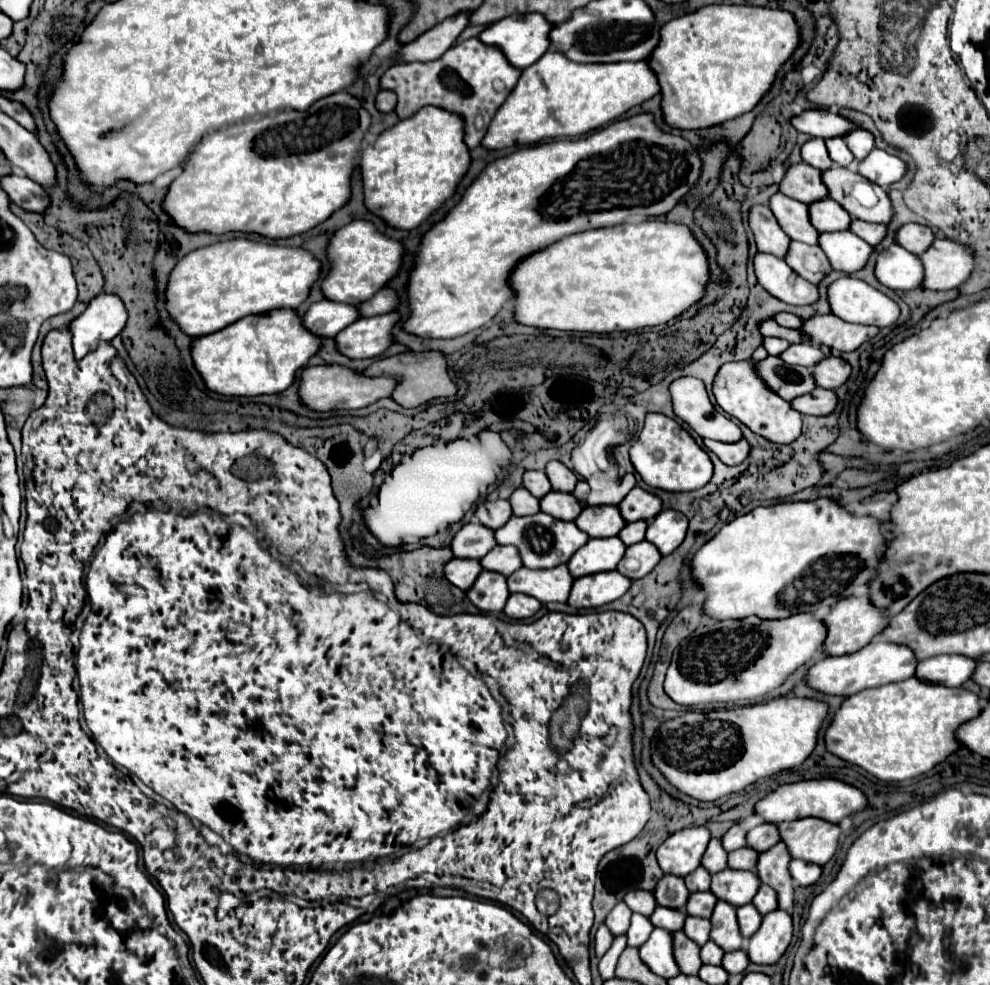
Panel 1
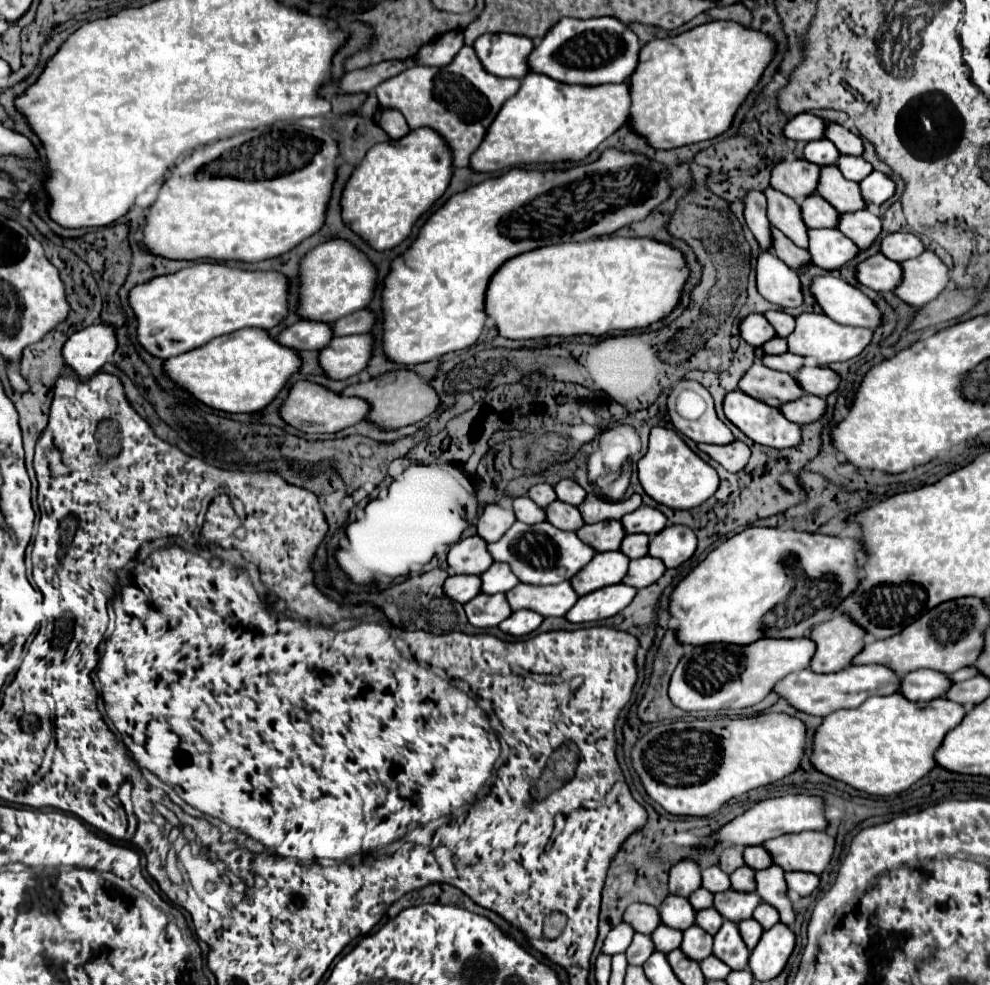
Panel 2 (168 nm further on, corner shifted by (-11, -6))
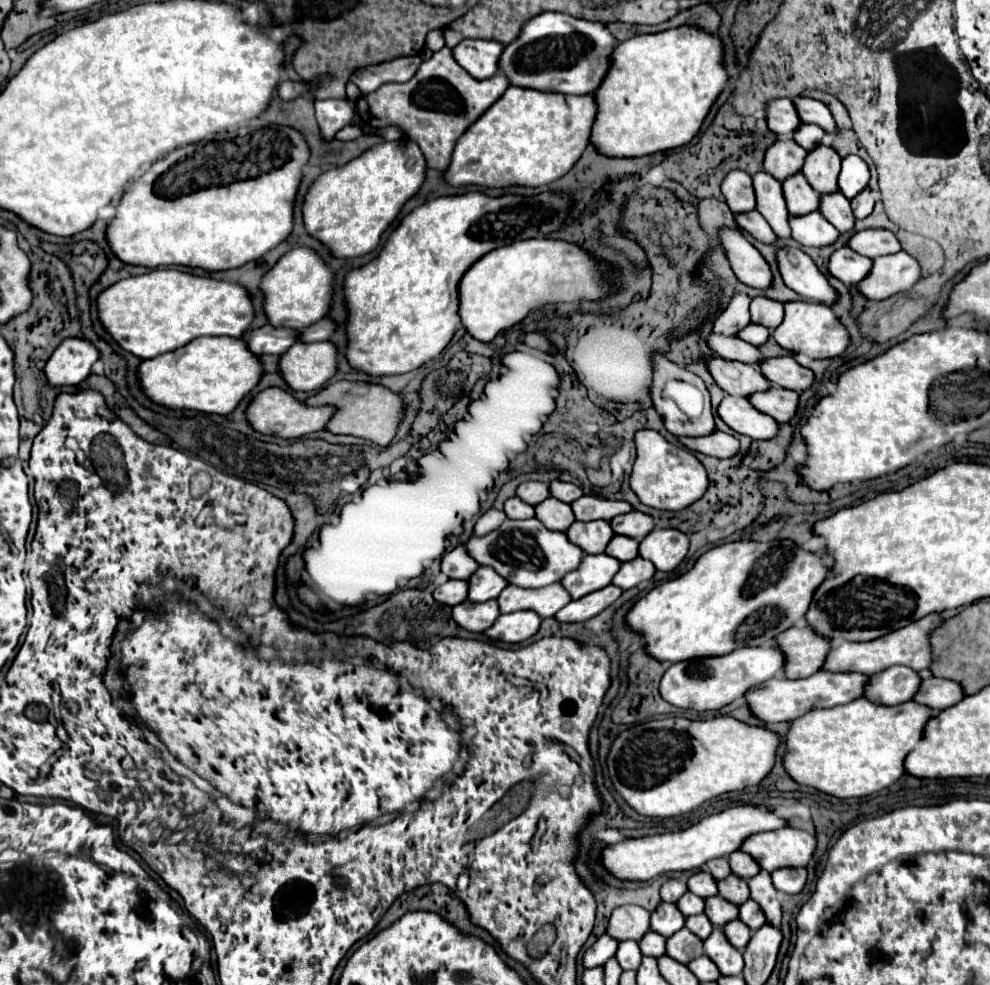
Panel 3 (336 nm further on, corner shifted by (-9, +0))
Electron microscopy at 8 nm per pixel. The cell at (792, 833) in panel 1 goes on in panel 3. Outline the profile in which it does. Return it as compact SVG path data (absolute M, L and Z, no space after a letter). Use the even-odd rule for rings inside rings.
M784 827L752 835L752 839L744 841L740 849L756 857L758 865L766 871L776 871L782 867L806 867L816 851L816 837L808 831Z

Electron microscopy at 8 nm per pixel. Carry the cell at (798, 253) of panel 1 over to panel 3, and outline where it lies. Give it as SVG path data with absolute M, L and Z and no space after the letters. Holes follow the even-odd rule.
M750 211L748 215L738 215L736 217L740 229L748 231L754 239L762 241L762 243L776 243L776 233L772 231L772 227L766 223L766 219L758 213L758 211Z

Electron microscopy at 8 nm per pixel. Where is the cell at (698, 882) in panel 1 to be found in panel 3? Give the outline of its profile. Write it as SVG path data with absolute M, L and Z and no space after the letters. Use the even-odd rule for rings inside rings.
M688 891L684 897L680 897L678 907L680 907L680 911L682 911L686 917L698 915L698 913L704 911L704 899L700 899L698 895L692 895L692 893Z

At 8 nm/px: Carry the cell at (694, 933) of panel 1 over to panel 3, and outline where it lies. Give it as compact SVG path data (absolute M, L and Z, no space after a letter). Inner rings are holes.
M684 927L668 939L666 955L670 955L672 959L688 965L692 959L704 955L704 941Z

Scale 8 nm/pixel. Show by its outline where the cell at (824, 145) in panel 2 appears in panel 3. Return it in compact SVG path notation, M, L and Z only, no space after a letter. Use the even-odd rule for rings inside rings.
M800 125L800 131L794 133L794 141L804 147L806 151L812 151L814 147L822 145L824 143L824 131L820 127L814 127L814 125Z

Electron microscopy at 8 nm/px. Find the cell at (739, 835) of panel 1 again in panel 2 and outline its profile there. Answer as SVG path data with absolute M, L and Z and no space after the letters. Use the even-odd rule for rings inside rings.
M726 845L722 851L720 851L720 859L718 859L718 865L722 865L724 873L734 873L738 867L744 865L742 861L742 849L740 847L730 847Z

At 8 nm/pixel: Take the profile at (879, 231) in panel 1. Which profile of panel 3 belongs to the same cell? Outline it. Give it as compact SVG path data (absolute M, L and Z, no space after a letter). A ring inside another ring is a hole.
M842 193L820 197L820 213L822 213L840 233L846 233L846 231L854 229L856 217L854 217L854 213L852 213L850 201L848 201Z

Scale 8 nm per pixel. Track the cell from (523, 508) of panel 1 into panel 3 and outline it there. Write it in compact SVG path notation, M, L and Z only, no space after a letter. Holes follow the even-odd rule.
M510 497L504 503L504 511L506 511L508 519L530 519L530 517L534 517L534 507L524 503L520 497Z

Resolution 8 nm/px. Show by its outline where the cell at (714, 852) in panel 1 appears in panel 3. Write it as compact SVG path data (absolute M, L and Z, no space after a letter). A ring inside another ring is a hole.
M698 871L698 873L694 873L690 879L688 879L688 889L692 891L692 893L696 893L696 895L700 895L700 897L712 897L712 895L716 895L718 893L718 887L716 887L716 879L710 875L710 873L706 873L706 871Z

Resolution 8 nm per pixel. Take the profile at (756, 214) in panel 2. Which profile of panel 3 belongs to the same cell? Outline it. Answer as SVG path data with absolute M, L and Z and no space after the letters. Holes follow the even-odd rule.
M744 171L728 173L722 183L722 193L724 193L726 203L734 215L750 213L756 209L756 195L754 195L754 187L752 187L752 177Z

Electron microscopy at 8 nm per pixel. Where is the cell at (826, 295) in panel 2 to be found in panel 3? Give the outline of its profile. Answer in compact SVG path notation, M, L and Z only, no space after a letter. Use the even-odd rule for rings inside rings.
M788 247L778 251L778 267L784 283L804 299L824 305L836 305L840 301L838 291L802 249Z

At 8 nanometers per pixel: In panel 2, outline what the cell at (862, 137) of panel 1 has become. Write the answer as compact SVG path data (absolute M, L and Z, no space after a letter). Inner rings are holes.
M826 121L826 139L830 139L842 155L862 155L862 139L834 121Z

